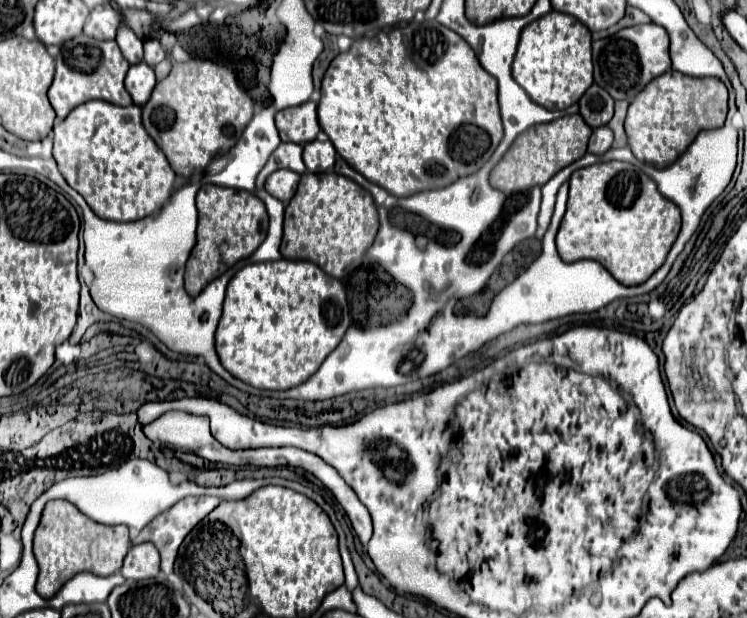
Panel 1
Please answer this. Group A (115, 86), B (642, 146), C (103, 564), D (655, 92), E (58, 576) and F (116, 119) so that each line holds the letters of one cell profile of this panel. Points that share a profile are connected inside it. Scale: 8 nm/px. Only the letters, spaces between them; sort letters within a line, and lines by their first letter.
A
B D
C E
F

